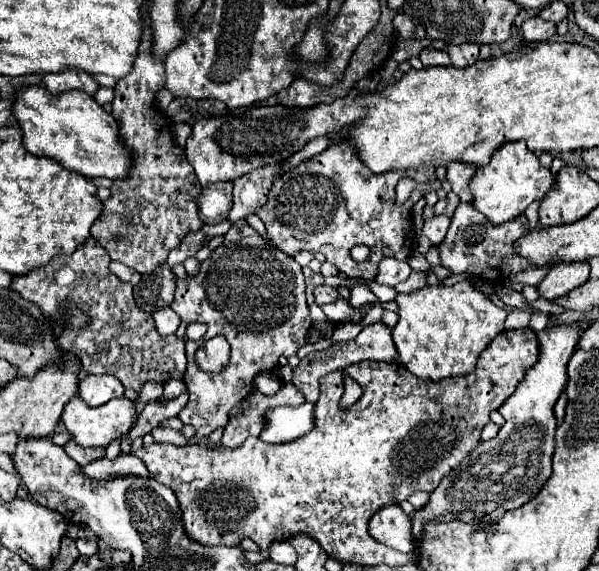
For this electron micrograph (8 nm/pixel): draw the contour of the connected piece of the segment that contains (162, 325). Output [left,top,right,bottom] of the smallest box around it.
[153,309,181,335]

